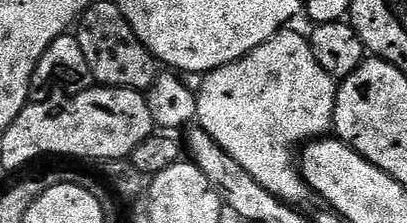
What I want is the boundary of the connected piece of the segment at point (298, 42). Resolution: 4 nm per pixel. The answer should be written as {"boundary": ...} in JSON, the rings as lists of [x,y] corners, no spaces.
{"boundary":[[[283,28],[270,37],[267,42],[260,44],[252,52],[248,52],[240,60],[224,64],[220,68],[210,71],[202,79],[202,86],[196,91],[196,94],[187,88],[183,79],[172,72],[162,72],[157,75],[153,85],[147,90],[146,103],[148,104],[148,112],[152,115],[152,120],[157,129],[164,132],[176,132],[174,130],[183,129],[186,125],[193,123],[195,120],[197,125],[202,127],[204,132],[208,132],[208,136],[212,136],[212,140],[216,140],[216,144],[220,144],[220,148],[224,148],[224,152],[228,152],[228,156],[232,156],[232,160],[236,160],[236,164],[240,164],[240,168],[244,168],[244,172],[248,172],[248,176],[252,176],[252,180],[256,180],[256,184],[260,184],[264,188],[268,188],[268,192],[272,196],[282,199],[287,204],[300,204],[308,195],[308,187],[306,181],[302,179],[299,167],[296,165],[296,154],[290,149],[301,147],[303,144],[313,142],[325,135],[331,129],[334,120],[334,105],[336,104],[336,96],[338,95],[339,83],[332,76],[328,76],[328,72],[324,72],[324,68],[320,68],[320,64],[316,60],[316,56],[312,56],[312,48],[310,47],[309,37],[305,33],[297,34],[296,31],[290,30],[294,28]]]}

